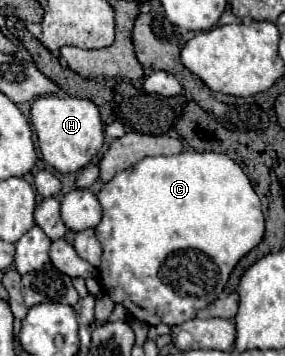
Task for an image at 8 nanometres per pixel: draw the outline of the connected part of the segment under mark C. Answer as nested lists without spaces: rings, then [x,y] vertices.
[[[183,151],[179,155],[169,155],[169,157],[145,157],[135,167],[117,173],[109,183],[105,183],[103,189],[99,191],[97,199],[103,207],[103,219],[99,223],[99,243],[103,245],[103,259],[101,259],[101,267],[99,267],[101,283],[115,303],[123,303],[123,307],[129,313],[133,313],[135,319],[145,321],[147,325],[167,323],[173,327],[173,325],[181,325],[181,323],[193,319],[199,309],[207,307],[209,303],[213,303],[217,299],[217,295],[223,291],[233,267],[239,263],[239,259],[243,255],[247,255],[255,245],[259,245],[259,241],[263,239],[263,233],[265,233],[265,217],[261,211],[261,201],[259,201],[249,177],[243,173],[243,169],[231,157],[227,157],[223,153]]]

